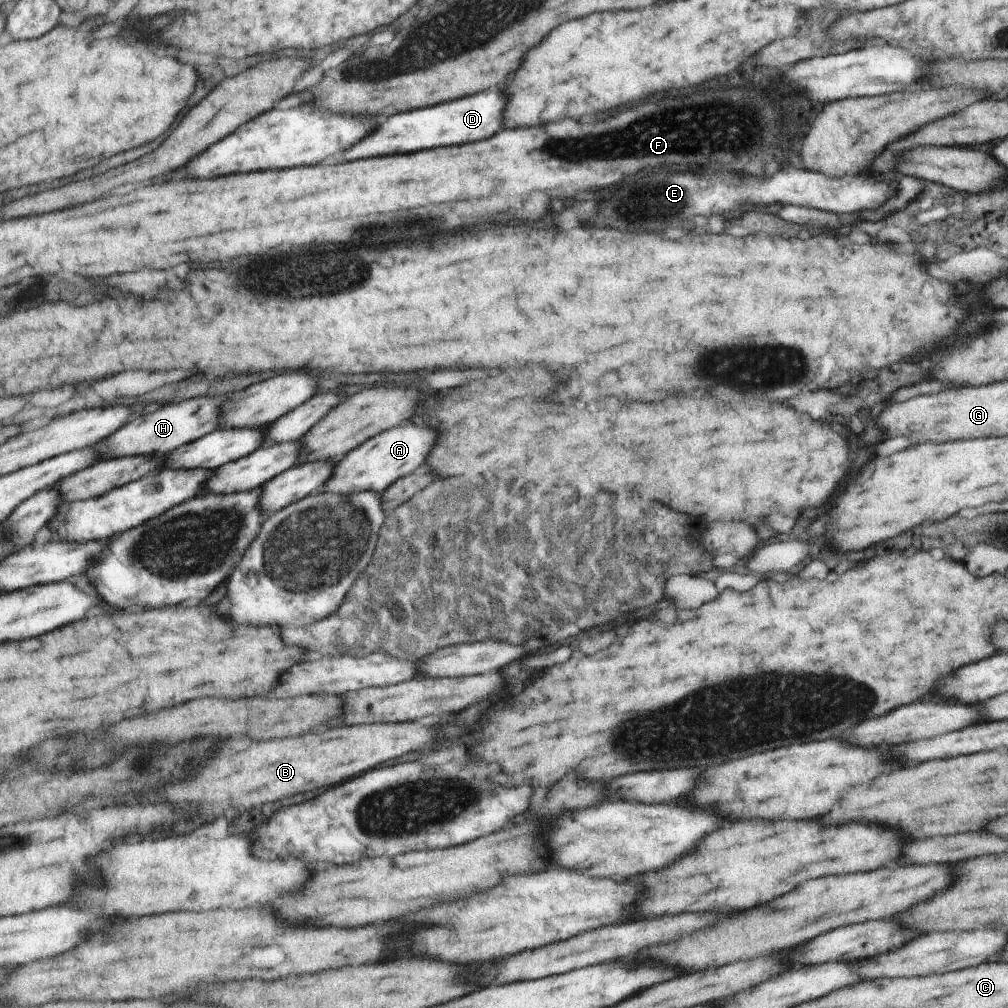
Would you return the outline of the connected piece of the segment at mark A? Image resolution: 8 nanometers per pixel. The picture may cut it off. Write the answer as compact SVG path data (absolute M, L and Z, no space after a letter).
M411 422L366 439L358 449L347 454L347 458L337 460L332 475L320 492L352 495L373 491L382 494L397 479L412 475L413 468L417 470L425 462L435 440L437 440L437 432L433 428L425 424L411 424Z

